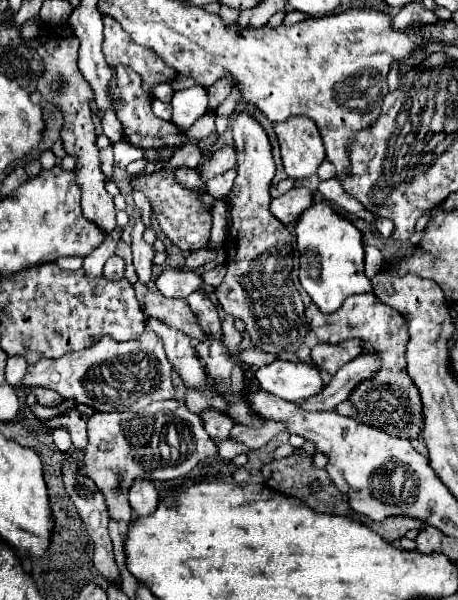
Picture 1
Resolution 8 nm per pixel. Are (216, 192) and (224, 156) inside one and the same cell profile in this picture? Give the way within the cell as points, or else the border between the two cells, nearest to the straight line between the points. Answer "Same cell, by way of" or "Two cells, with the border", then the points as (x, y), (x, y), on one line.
Two cells, with the border (206, 182), (215, 175), (225, 173), (225, 171), (229, 171), (229, 169), (236, 168)

